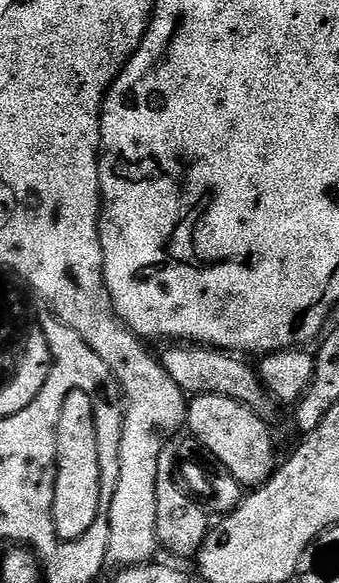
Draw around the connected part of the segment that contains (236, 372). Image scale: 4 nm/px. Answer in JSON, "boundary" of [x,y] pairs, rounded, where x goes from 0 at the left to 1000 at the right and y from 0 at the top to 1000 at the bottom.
{"boundary":[[[504,588],[496,593],[475,605],[481,628],[487,636],[499,636],[510,657],[531,660],[543,674],[652,678],[755,705],[773,703],[773,695],[794,688],[788,666],[767,654],[755,628],[737,626],[726,611],[664,599],[625,599],[619,592]]]}

